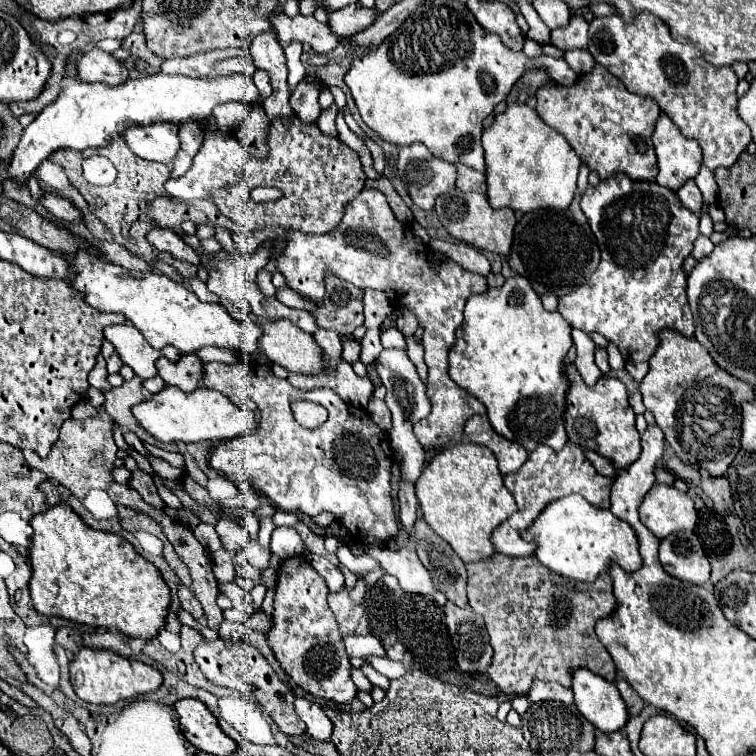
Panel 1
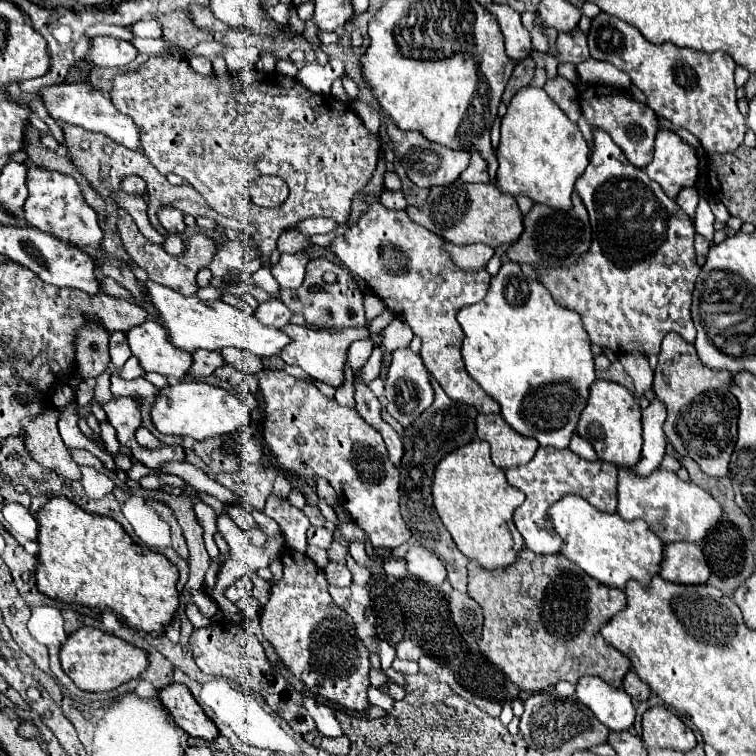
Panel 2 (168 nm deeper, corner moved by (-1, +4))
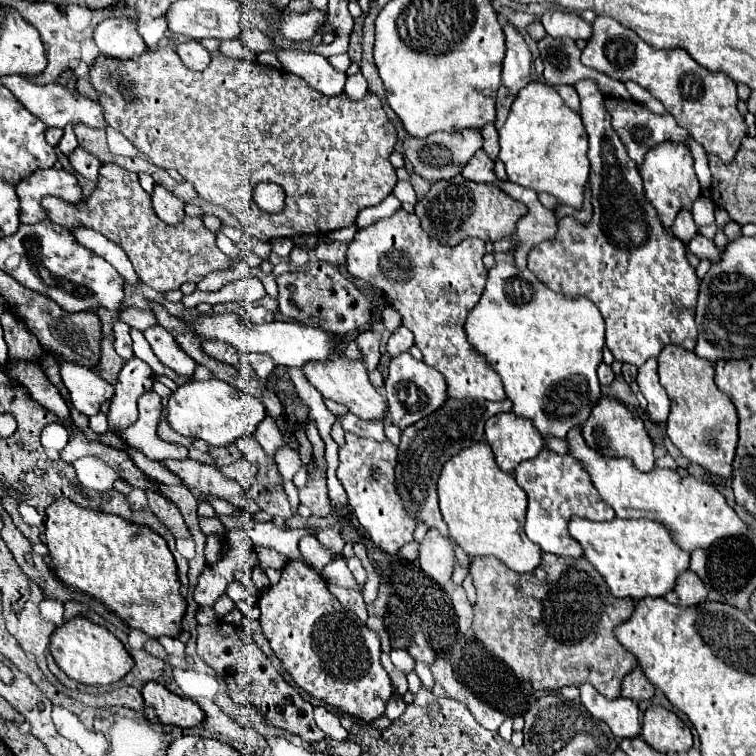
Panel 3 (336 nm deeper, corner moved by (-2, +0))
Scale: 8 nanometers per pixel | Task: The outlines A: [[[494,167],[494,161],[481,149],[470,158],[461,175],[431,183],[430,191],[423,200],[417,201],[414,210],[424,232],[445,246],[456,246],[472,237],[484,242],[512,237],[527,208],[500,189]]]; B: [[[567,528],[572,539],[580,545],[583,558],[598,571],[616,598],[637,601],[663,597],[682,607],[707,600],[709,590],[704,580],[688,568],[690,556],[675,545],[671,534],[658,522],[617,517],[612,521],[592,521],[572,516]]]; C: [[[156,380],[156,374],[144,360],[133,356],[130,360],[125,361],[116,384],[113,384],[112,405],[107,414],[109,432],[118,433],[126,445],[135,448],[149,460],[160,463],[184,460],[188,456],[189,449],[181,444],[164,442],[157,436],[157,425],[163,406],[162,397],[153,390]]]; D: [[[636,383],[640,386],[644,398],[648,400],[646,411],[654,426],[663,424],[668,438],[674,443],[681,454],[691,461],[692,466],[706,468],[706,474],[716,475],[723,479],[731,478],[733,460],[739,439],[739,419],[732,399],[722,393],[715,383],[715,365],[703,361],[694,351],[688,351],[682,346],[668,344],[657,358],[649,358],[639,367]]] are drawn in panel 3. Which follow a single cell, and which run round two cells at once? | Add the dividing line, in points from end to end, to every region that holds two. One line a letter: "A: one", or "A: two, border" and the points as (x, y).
A: two, border (460, 175), (471, 181), (496, 183)
B: two, border (688, 568), (684, 569), (675, 578), (673, 586), (663, 597)
C: two, border (152, 390), (149, 389), (137, 400), (137, 417), (135, 420), (117, 432)
D: two, border (657, 358), (659, 383), (665, 389), (670, 402), (669, 414), (665, 424)

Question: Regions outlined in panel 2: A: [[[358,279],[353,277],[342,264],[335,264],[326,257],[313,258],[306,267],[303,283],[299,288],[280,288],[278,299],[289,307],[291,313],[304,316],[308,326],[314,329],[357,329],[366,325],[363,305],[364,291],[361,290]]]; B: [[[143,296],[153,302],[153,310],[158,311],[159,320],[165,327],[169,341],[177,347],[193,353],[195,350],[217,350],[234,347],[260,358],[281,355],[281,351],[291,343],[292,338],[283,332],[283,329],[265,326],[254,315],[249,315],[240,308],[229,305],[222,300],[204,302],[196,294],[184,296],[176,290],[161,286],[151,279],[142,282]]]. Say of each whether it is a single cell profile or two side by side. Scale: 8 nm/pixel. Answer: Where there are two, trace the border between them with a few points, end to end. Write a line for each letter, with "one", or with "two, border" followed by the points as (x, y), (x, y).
A: one
B: one

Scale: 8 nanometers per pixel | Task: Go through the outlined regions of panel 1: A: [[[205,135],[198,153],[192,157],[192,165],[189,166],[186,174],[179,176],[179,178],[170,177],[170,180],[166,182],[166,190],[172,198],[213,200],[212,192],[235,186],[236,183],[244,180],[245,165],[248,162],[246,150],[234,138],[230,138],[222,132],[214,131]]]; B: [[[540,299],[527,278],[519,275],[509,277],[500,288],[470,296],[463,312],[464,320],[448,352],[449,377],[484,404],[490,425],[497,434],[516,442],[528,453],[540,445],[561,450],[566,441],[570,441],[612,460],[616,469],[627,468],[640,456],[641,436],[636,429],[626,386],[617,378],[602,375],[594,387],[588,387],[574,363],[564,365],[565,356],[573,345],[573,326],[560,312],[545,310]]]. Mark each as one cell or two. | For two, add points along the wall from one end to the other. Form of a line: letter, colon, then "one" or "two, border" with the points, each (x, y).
A: one
B: two, border (564, 365), (562, 374), (567, 379), (567, 388), (563, 416), (568, 440)

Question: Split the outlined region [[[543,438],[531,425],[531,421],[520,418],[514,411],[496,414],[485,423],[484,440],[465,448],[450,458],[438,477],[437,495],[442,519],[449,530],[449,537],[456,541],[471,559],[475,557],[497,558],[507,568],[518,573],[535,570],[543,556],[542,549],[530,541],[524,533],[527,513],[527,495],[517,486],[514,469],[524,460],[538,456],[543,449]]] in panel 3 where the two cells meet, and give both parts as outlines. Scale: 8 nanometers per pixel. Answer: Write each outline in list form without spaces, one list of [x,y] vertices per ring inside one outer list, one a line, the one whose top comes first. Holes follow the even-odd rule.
[[[514,411],[488,418],[484,440],[489,444],[497,466],[510,473],[524,460],[538,456],[544,443],[531,421],[516,416]]]
[[[485,440],[465,448],[446,462],[438,477],[437,495],[449,537],[468,557],[494,557],[518,573],[535,570],[540,564],[542,549],[524,533],[526,492],[517,486],[513,473],[503,472],[497,466]]]

